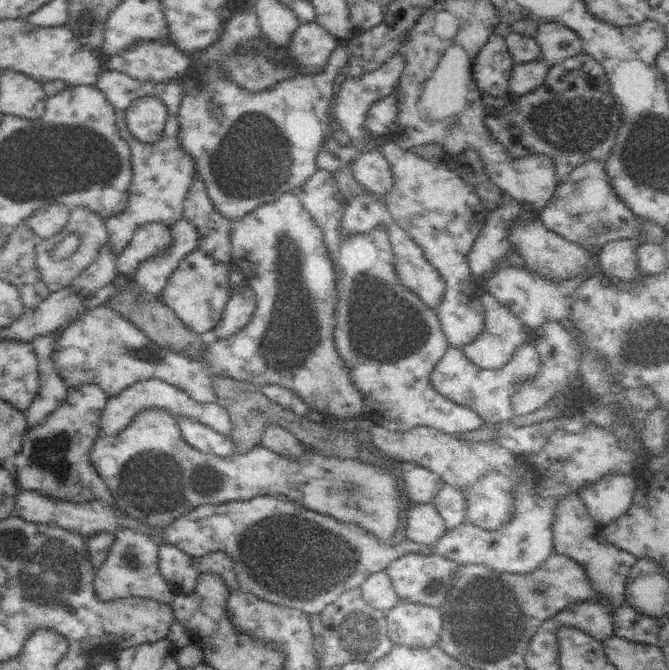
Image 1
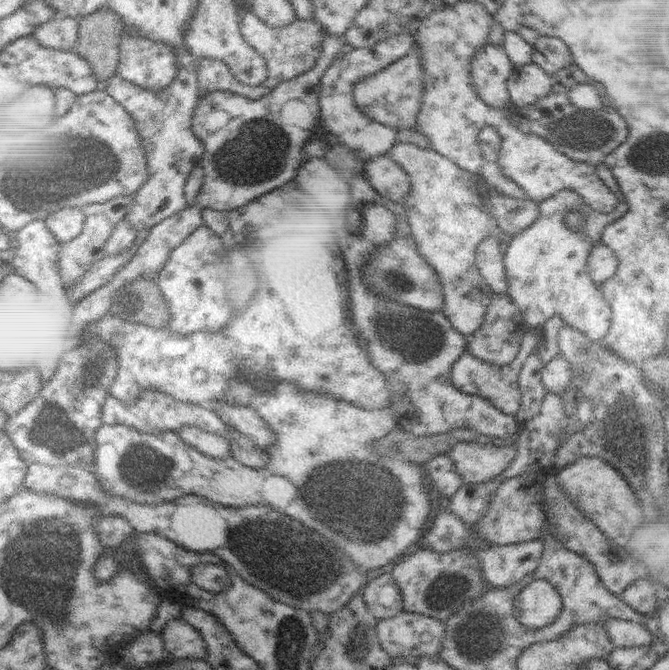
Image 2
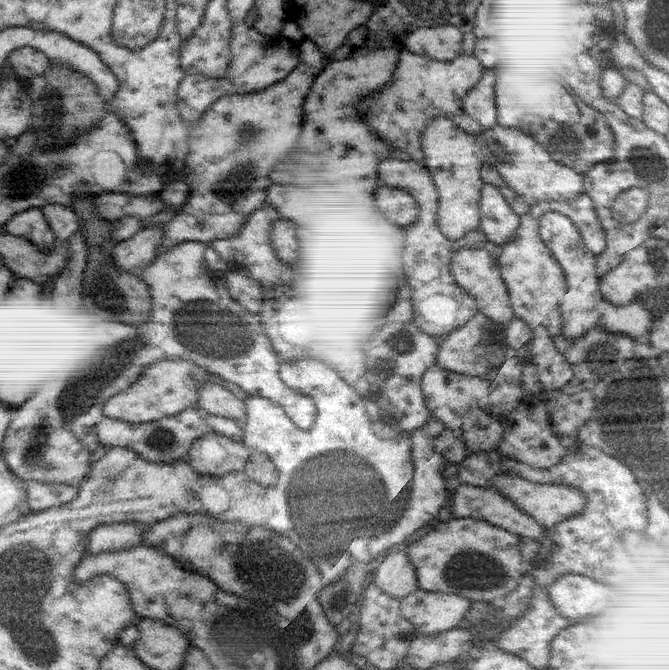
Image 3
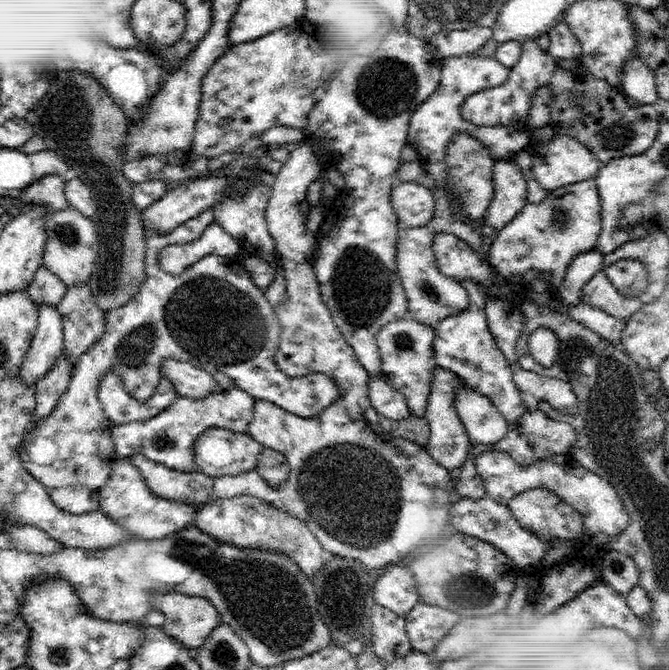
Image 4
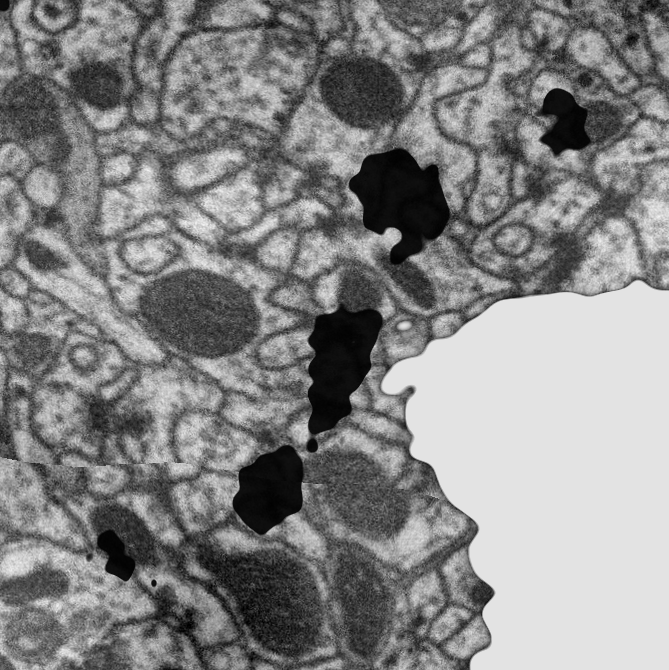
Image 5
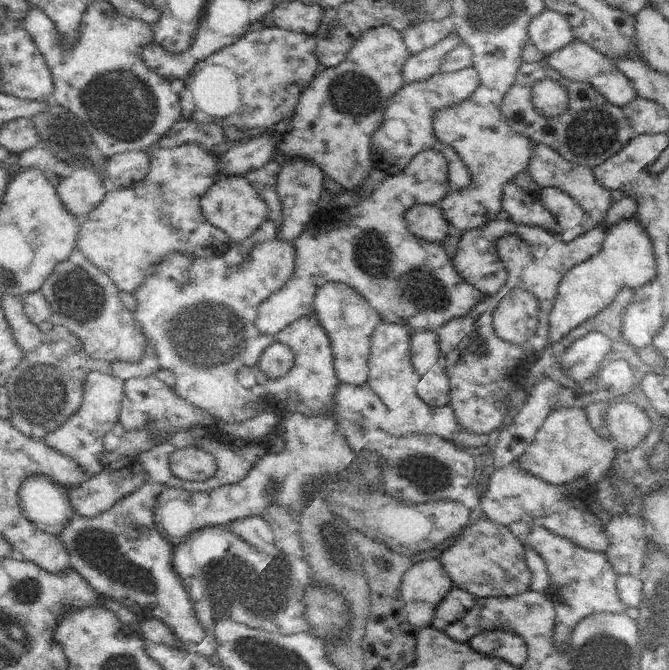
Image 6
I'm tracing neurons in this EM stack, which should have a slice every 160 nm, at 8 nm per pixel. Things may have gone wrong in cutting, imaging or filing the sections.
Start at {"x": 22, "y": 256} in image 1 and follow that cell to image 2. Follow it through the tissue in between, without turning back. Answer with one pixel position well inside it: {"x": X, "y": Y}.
{"x": 37, "y": 260}

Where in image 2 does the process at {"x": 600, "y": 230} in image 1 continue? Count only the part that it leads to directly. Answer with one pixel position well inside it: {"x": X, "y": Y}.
{"x": 546, "y": 265}

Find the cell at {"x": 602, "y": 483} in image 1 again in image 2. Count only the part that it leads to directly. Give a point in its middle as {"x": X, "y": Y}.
{"x": 599, "y": 491}

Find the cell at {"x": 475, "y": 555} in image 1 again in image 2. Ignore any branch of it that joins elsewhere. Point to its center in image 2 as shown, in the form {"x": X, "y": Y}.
{"x": 504, "y": 566}

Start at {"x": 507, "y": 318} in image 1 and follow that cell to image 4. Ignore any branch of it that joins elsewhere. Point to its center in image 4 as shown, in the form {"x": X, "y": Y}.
{"x": 463, "y": 344}

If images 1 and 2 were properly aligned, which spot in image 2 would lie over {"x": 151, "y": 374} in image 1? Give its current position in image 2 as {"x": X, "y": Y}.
{"x": 147, "y": 363}

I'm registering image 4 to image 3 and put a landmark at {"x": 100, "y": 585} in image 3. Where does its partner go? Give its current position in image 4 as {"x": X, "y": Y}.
{"x": 129, "y": 580}

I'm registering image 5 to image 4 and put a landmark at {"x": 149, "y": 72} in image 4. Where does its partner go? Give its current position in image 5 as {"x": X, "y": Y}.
{"x": 109, "y": 57}

